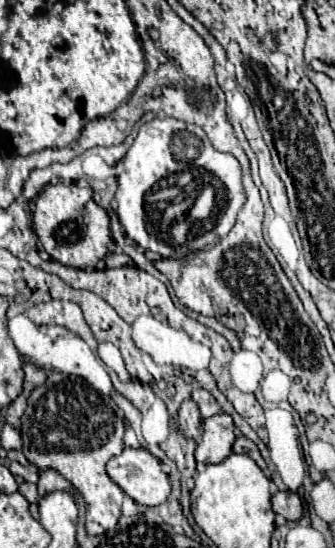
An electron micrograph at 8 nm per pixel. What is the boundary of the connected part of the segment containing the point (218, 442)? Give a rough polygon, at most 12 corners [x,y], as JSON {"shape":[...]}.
{"shape":[[218,413],[204,421],[196,461],[222,463],[232,453],[234,423]]}

